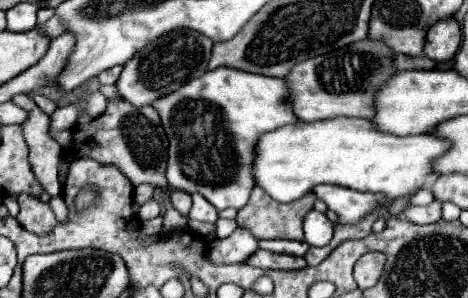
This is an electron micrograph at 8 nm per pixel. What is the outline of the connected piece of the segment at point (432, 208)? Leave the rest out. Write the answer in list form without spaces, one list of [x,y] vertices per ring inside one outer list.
[[[434,201],[434,203],[430,203],[430,205],[426,205],[426,207],[416,207],[416,205],[412,205],[412,207],[408,207],[406,211],[404,211],[404,215],[406,215],[406,219],[408,221],[412,221],[412,223],[416,223],[416,225],[432,225],[432,223],[438,223],[440,219],[442,219],[442,215],[440,215],[440,201]]]

